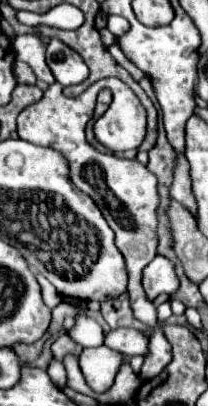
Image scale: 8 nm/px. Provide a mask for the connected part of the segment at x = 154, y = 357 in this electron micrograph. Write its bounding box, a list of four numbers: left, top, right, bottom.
[17,77,171,379]

